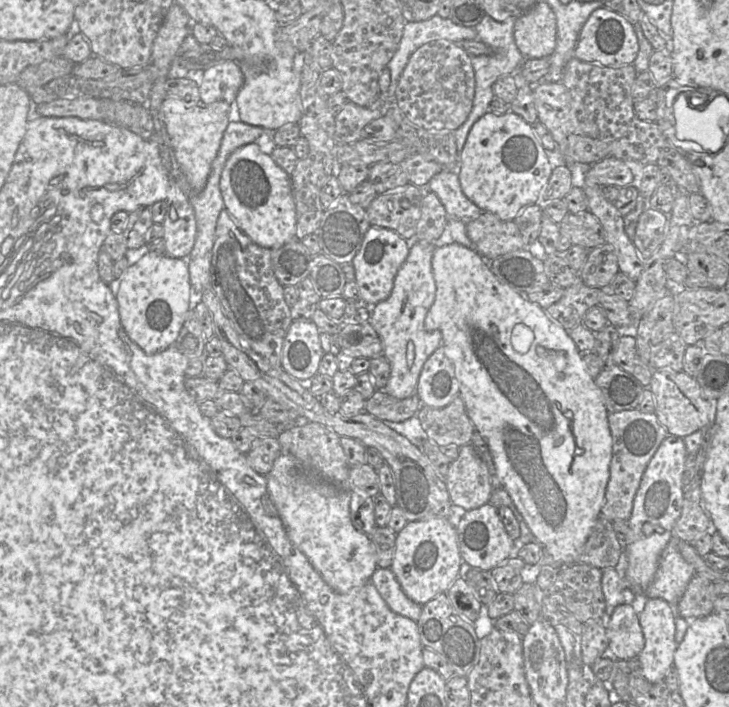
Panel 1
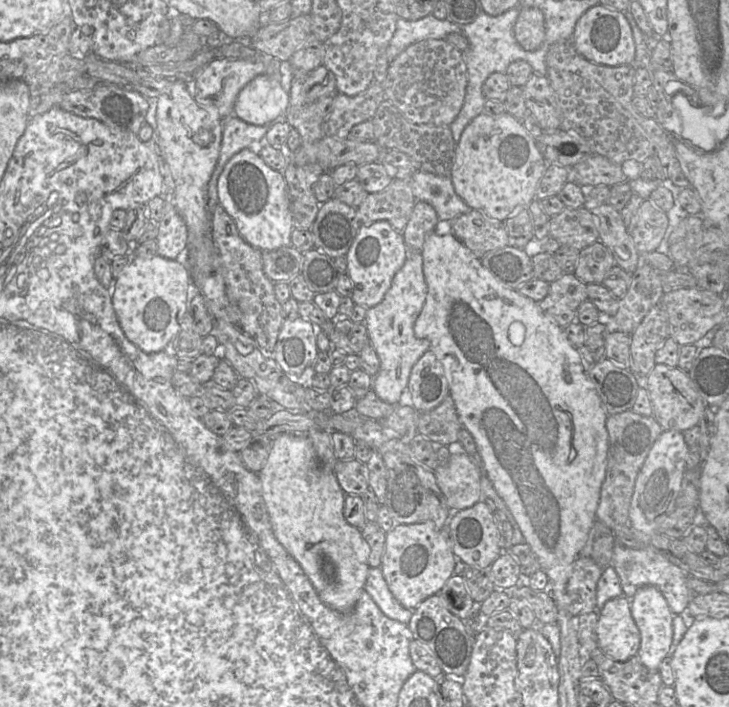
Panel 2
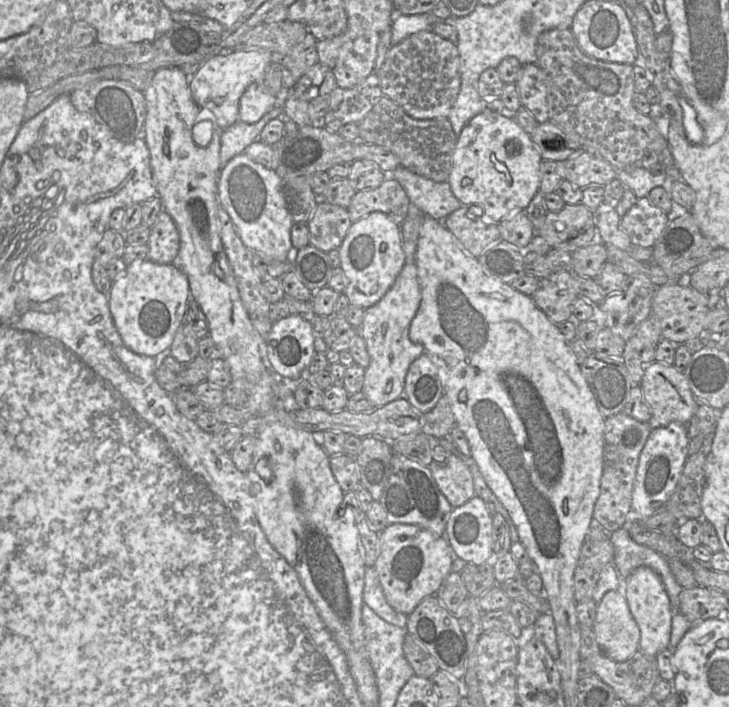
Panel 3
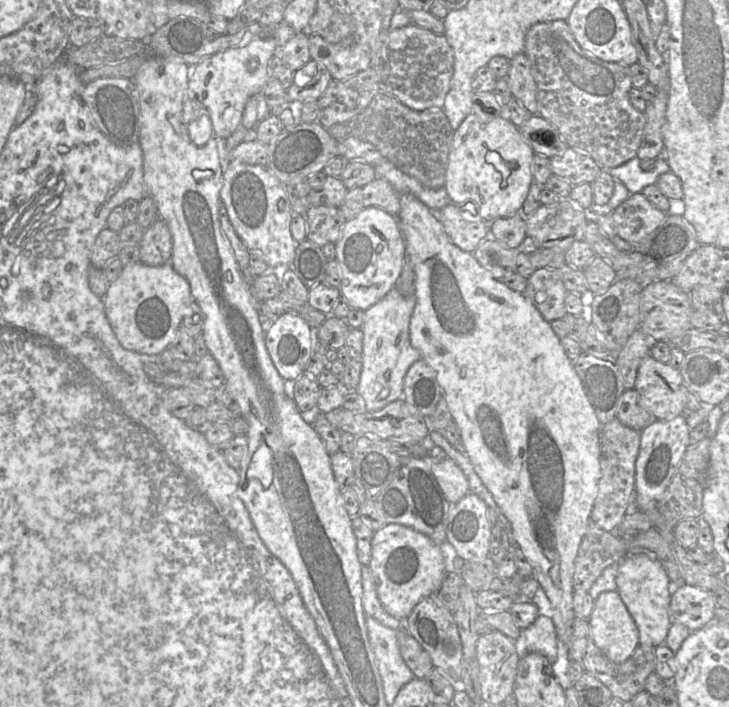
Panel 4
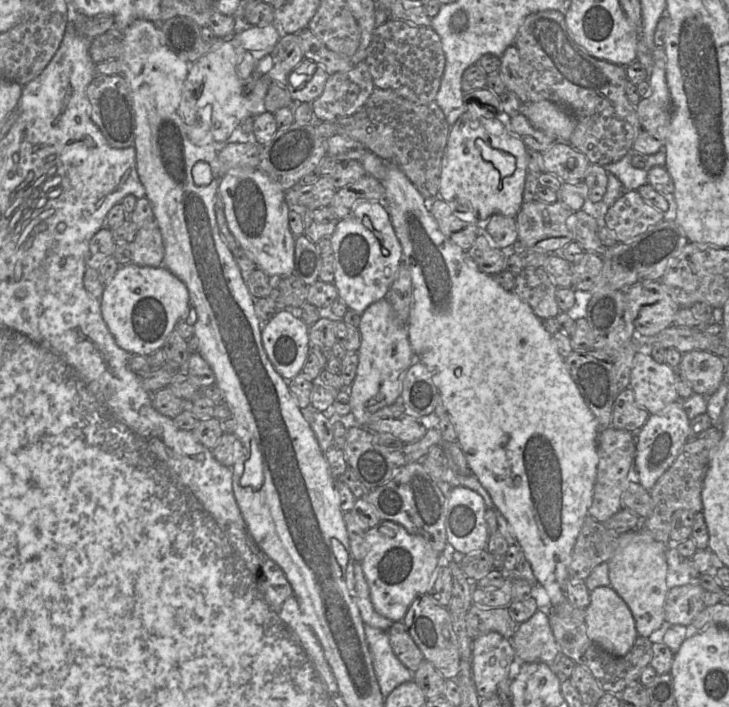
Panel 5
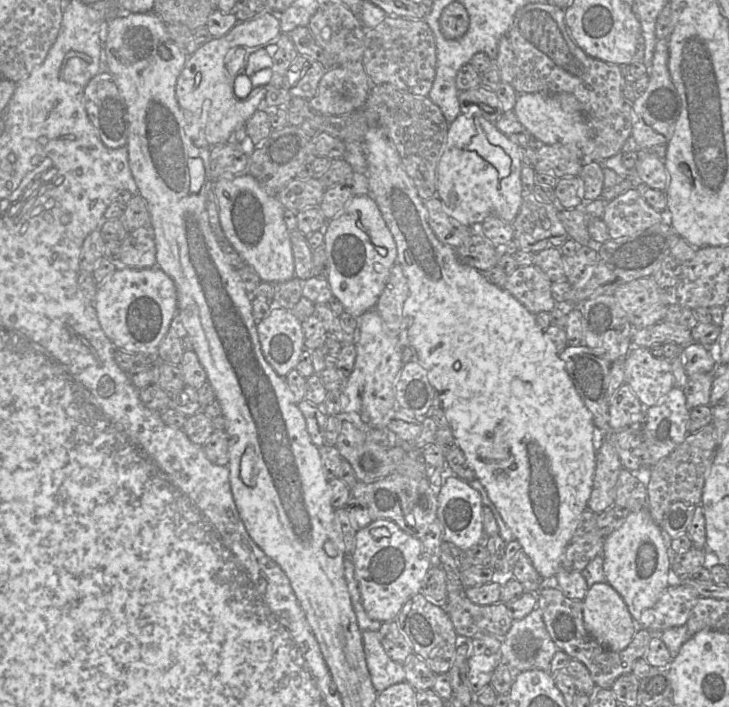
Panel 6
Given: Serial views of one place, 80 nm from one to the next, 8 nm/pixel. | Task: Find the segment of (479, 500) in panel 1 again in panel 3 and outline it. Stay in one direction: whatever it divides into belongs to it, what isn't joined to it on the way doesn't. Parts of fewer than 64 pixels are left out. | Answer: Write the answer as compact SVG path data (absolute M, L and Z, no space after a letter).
M449 454L443 463L433 461L428 468L439 490L453 508L475 496L472 473L457 454Z

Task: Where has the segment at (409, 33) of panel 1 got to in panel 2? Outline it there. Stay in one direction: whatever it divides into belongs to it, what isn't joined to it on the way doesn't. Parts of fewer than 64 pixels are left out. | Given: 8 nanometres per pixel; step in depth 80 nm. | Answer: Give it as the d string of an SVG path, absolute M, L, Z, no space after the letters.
M433 14L418 20L398 18L395 32L386 48L390 63L409 45L428 39L445 39L450 33L461 33L462 26L448 19L439 20Z

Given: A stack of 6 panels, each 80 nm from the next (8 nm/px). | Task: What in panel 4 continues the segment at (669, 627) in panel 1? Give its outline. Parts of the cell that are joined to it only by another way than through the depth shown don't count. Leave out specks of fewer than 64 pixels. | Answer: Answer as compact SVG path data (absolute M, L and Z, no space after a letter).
M644 553L628 554L618 563L615 582L617 592L637 626L639 645L656 648L663 644L670 627L671 599L669 578L663 565Z

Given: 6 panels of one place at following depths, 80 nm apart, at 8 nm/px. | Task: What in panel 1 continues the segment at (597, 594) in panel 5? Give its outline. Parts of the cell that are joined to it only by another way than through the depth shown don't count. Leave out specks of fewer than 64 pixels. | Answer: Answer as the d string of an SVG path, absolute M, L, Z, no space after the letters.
M638 604L618 605L605 619L608 654L613 659L637 659L644 647L639 623Z

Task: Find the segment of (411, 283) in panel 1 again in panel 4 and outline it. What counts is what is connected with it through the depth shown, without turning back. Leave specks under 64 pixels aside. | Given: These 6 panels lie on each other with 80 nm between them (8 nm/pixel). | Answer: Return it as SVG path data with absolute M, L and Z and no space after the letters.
M392 288L381 300L364 311L362 370L357 391L365 401L365 411L377 411L402 398L403 381L409 367L421 358L410 343L409 323L415 307L415 296L404 297Z

